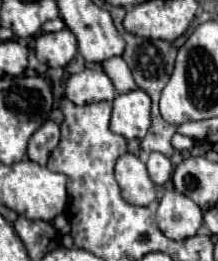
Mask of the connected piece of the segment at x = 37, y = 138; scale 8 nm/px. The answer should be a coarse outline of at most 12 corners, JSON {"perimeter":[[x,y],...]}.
{"perimeter":[[46,121],[28,143],[28,157],[46,165],[60,127]]}

